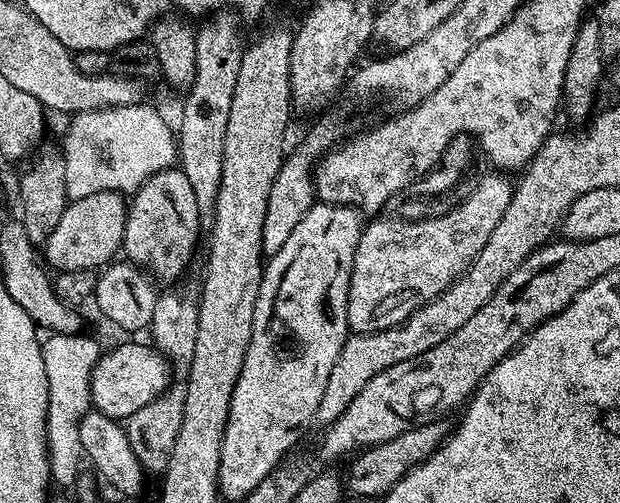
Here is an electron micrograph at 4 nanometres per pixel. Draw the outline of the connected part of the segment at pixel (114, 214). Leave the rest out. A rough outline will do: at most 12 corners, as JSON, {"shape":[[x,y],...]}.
{"shape":[[126,198],[70,200],[44,264],[97,271],[121,249]]}

